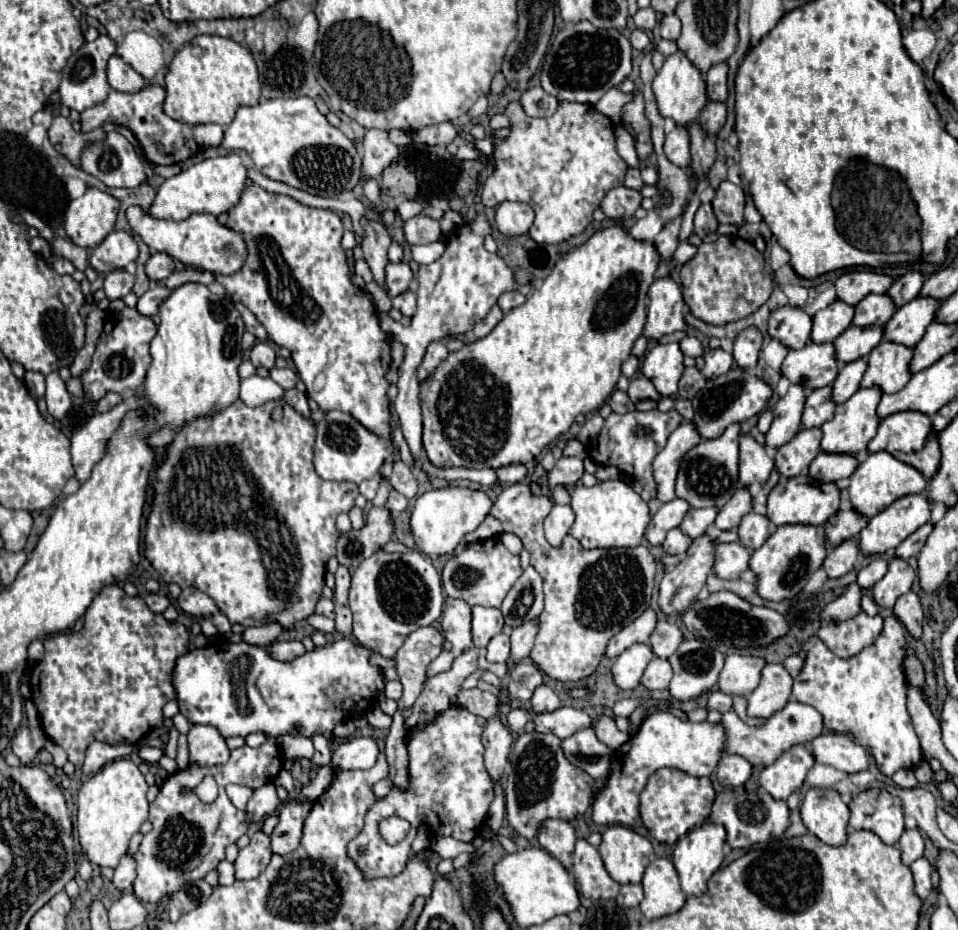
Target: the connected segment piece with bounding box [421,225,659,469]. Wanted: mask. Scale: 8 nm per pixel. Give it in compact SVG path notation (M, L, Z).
M621 225L601 229L585 245L571 249L567 255L563 255L557 261L557 265L553 267L551 275L541 283L541 287L537 287L535 293L531 297L527 297L527 301L523 305L505 313L505 319L501 319L499 325L487 337L477 339L475 343L463 345L461 351L451 353L441 363L441 367L437 369L437 389L433 385L433 375L421 385L423 387L423 391L421 391L423 447L427 451L429 461L437 467L449 465L449 467L467 467L467 469L483 469L483 467L499 469L499 467L505 467L511 463L529 463L535 457L539 457L547 445L551 445L563 433L567 433L567 429L573 425L577 415L581 415L581 413L587 415L591 411L597 411L605 403L605 399L611 395L611 391L615 389L615 383L621 375L621 365L623 365L623 361L627 361L627 357L631 355L633 343L643 333L643 325L647 319L645 295L647 295L649 285L655 281L657 267L659 267L657 249L651 243L643 243L643 241L629 237Z

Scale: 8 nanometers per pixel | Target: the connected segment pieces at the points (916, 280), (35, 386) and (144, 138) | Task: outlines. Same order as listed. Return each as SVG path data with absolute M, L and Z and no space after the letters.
M915 271L905 273L903 277L895 279L895 283L891 285L891 289L887 291L887 295L889 295L891 301L895 303L895 307L899 307L899 305L897 305L897 299L901 301L901 305L913 301L913 299L919 295L921 287L923 287L923 279L925 279L925 277L923 277L921 273L915 273Z
M27 371L25 373L25 385L27 385L27 389L35 401L39 401L43 397L43 393L45 393L45 377L43 375L39 375L35 371Z
M147 85L137 93L121 93L111 91L109 97L103 103L97 103L95 107L81 113L81 131L89 133L105 123L115 123L127 127L143 147L145 157L153 165L173 165L189 159L199 151L193 131L189 125L175 121L163 113L163 101L165 101L165 89L159 85Z

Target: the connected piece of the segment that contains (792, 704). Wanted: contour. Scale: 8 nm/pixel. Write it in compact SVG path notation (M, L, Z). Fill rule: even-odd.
M789 701L781 711L771 715L761 727L749 727L745 725L735 711L729 711L723 715L723 727L725 727L725 755L741 755L747 759L753 767L767 767L771 765L783 751L791 749L797 743L807 743L813 737L823 733L823 717L817 709L811 705L803 705L799 701Z

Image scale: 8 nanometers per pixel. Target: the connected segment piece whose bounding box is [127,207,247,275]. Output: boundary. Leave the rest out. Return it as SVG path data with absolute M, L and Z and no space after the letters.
M129 207L127 221L151 251L167 253L169 257L181 261L183 265L191 265L191 267L211 271L211 273L221 273L221 275L233 275L243 267L247 257L243 237L227 229L225 225L219 225L217 217L213 215L195 213L185 221L163 221L163 219L151 217L141 207Z

